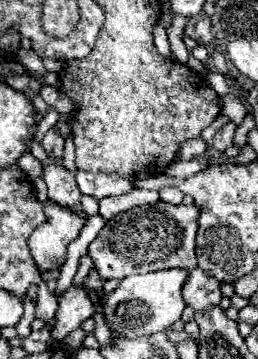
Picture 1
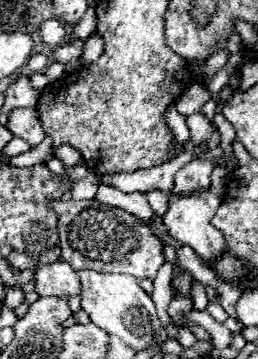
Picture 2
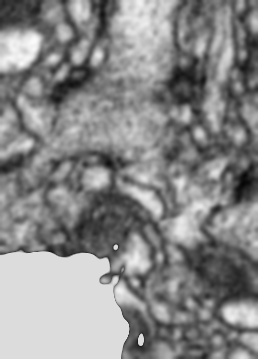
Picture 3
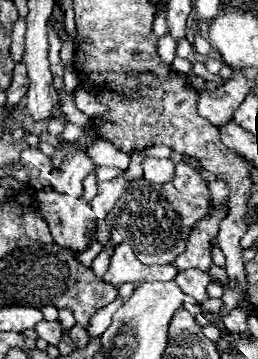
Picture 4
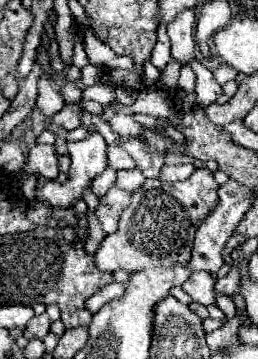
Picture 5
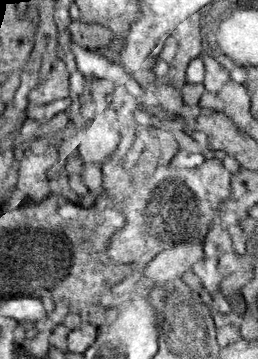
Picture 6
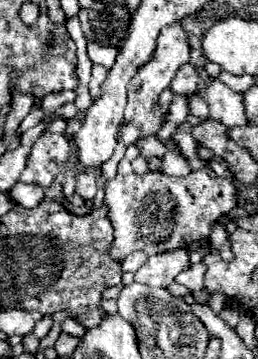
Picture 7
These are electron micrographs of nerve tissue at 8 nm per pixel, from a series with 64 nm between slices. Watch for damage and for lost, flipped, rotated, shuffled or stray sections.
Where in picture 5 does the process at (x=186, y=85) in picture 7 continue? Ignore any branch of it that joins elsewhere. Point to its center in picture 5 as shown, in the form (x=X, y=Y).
(x=187, y=81)

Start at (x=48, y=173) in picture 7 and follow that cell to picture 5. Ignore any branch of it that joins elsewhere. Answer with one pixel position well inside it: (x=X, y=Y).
(x=42, y=161)

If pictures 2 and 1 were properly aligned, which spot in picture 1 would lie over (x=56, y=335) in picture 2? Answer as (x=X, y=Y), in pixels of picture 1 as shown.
(x=204, y=336)

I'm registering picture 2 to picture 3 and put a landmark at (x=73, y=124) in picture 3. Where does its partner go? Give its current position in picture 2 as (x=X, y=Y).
(x=63, y=127)

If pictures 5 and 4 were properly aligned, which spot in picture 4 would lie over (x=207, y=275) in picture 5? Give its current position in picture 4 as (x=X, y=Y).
(x=197, y=267)

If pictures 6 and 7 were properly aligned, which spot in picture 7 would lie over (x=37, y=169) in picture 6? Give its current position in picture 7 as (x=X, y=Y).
(x=45, y=156)

